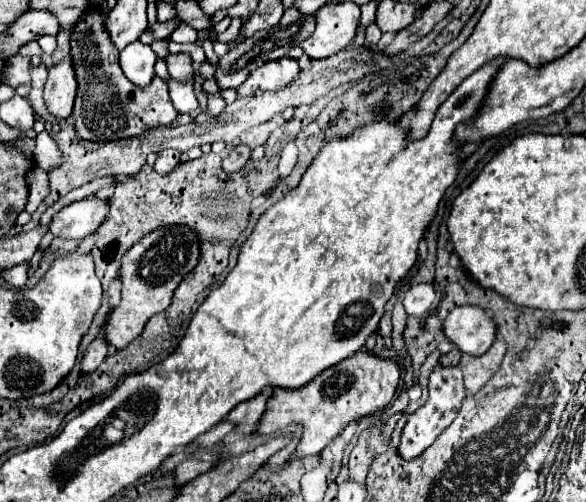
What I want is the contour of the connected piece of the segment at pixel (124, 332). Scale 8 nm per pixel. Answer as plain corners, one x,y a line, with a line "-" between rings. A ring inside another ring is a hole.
167,225
151,231
149,235
141,237
125,255
121,265
121,279
123,279
123,299
121,305
117,305
111,315
107,317
107,341
115,345
117,349
127,347
133,339
141,335
145,329
145,323
165,311
173,299
173,291
181,283
193,267
197,267
197,261
201,259
201,239
199,235
189,229
187,225

